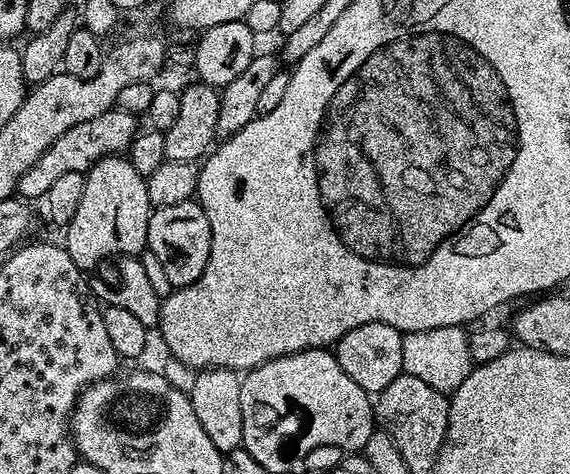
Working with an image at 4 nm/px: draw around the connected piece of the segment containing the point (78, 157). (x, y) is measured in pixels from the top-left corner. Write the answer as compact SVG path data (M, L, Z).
M110 110L99 114L99 118L91 118L91 122L79 122L79 126L71 126L71 130L67 130L67 134L59 134L59 138L55 138L55 142L47 146L47 150L31 166L31 170L27 170L23 178L19 178L17 192L25 198L44 197L45 192L51 190L51 185L62 174L86 173L96 160L124 153L139 131L137 124L139 124L138 117L132 116L131 113Z

